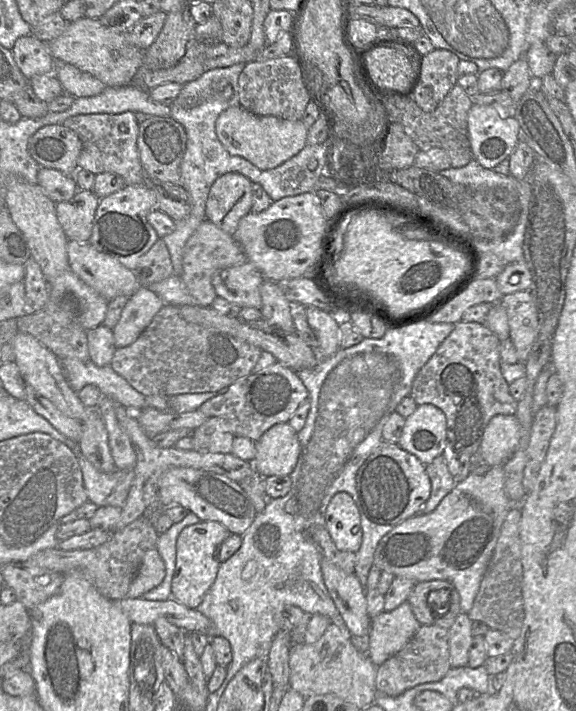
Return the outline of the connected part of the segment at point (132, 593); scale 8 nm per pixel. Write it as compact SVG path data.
M158 549L148 550L139 566L138 572L130 584L126 597L141 598L145 593L154 589L166 575L165 563Z

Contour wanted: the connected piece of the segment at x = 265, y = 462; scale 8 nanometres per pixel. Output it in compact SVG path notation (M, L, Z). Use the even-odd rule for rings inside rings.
M288 422L278 423L256 441L252 464L263 477L289 475L297 463L300 450L297 432Z

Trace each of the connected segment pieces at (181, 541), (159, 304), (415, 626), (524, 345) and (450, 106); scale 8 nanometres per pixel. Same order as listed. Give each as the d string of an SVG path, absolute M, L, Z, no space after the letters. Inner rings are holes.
M200 521L181 531L176 542L176 565L171 584L172 598L192 609L201 604L216 579L221 565L220 548L229 535L228 529L215 521Z
M140 286L129 297L112 329L115 347L122 348L134 343L164 305L165 302L148 286Z
M408 601L392 611L372 617L368 636L368 656L378 667L399 652L415 635L421 624Z
M528 290L503 295L500 299L505 308L511 339L518 362L525 363L539 334L539 322L535 304Z
M456 84L445 98L438 103L433 112L424 112L412 98L405 98L405 105L401 109L401 114L398 117L390 118L404 127L406 134L416 144L419 151L442 148L450 158L451 167L459 168L474 159L467 129L468 111L472 106L471 97L464 92L461 86Z

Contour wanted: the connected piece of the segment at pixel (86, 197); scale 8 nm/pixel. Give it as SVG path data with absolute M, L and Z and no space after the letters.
M78 190L70 200L56 203L56 215L68 240L88 242L99 202L92 190Z

